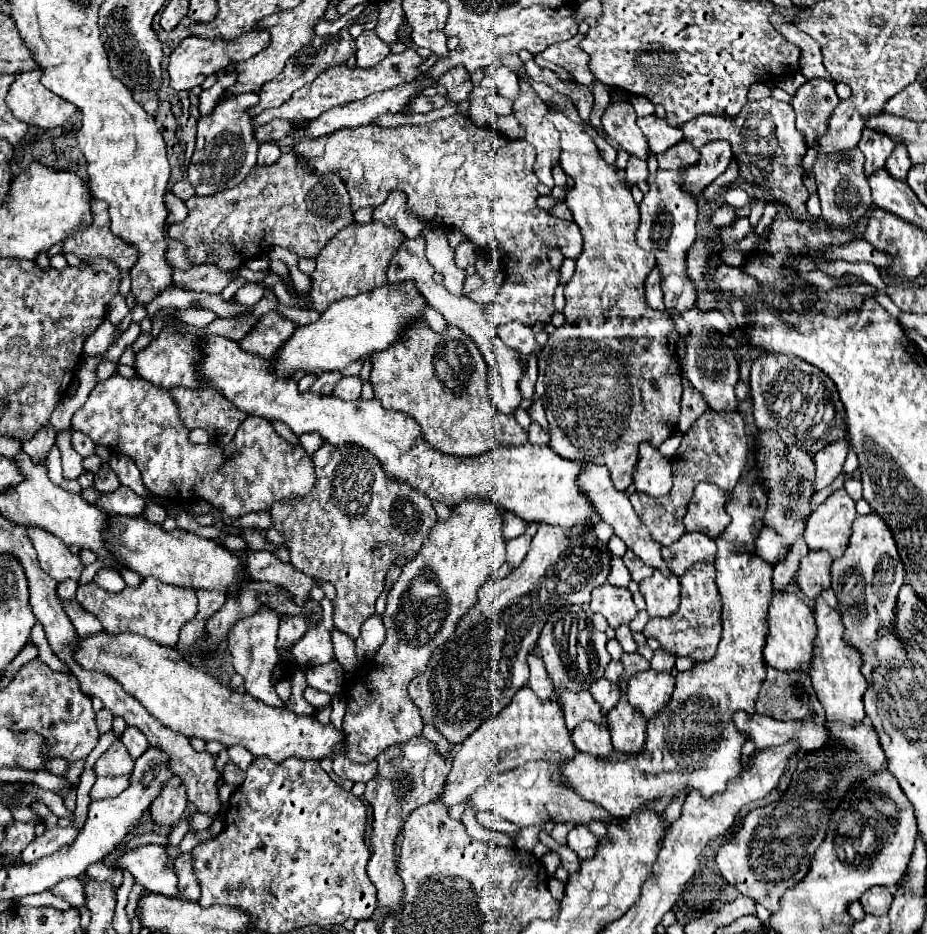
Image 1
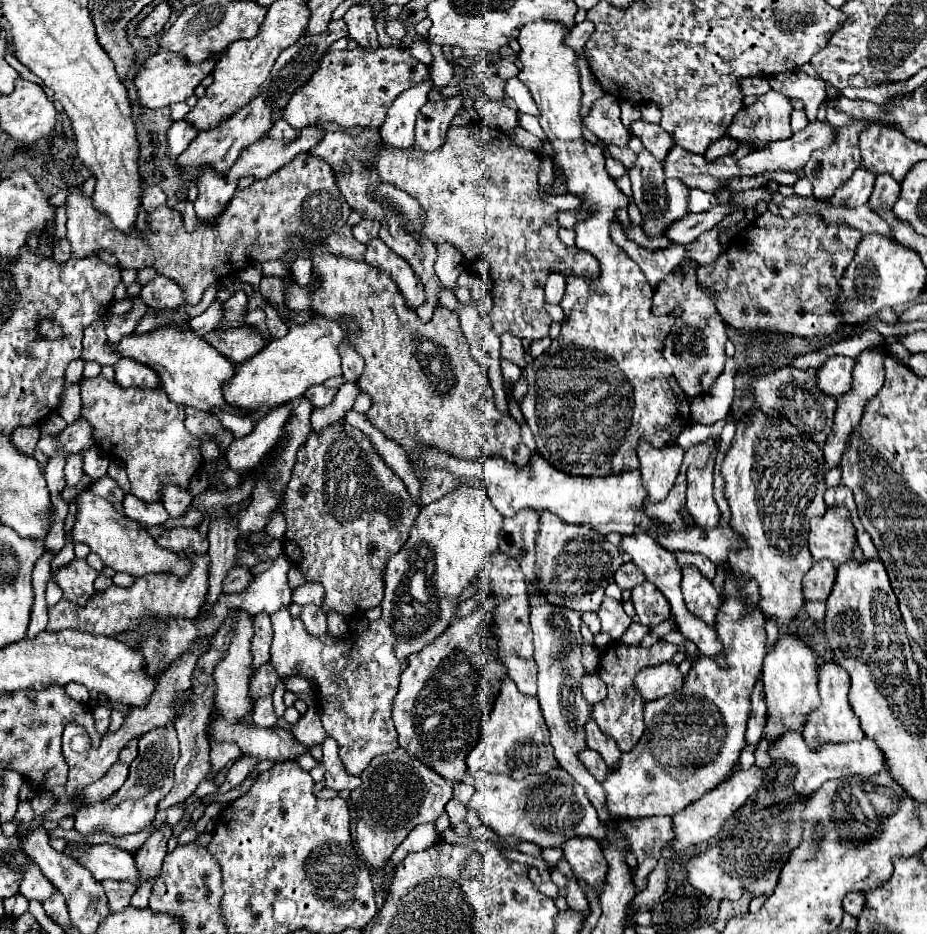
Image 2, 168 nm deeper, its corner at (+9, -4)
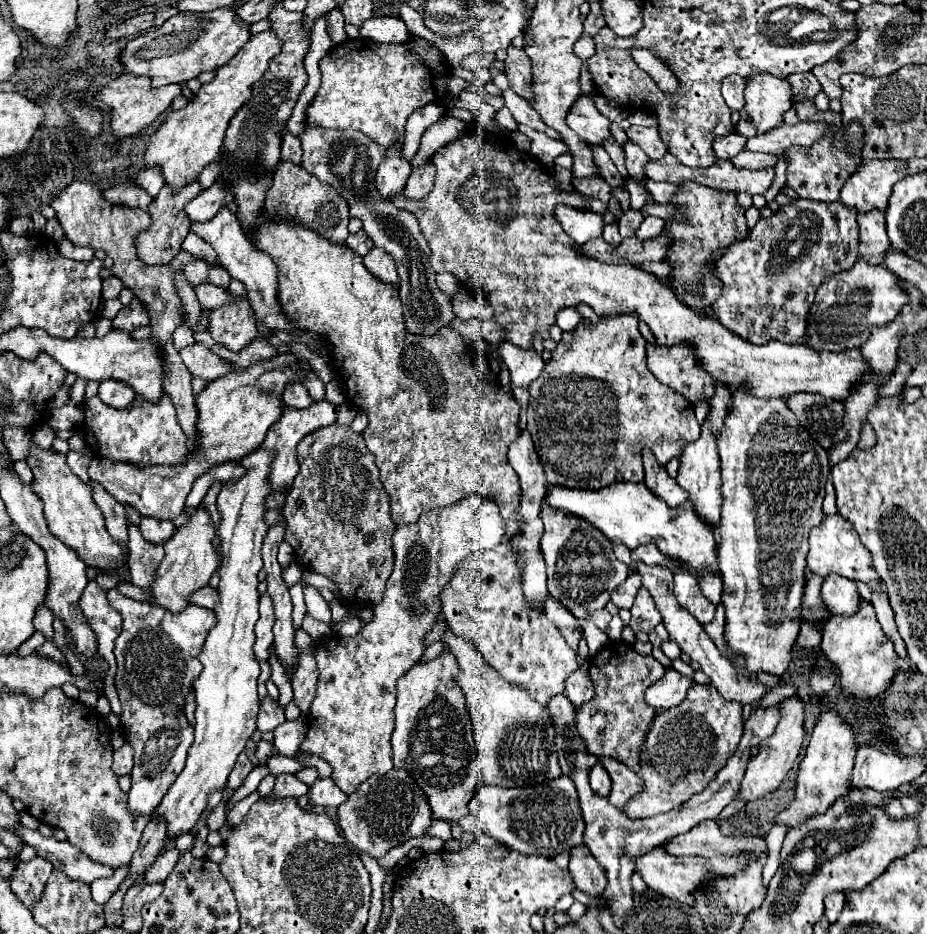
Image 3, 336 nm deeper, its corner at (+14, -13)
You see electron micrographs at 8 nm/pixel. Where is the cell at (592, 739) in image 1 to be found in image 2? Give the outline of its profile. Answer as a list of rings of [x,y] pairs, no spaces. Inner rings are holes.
[[[585,748],[585,750],[579,754],[579,758],[581,758],[581,764],[585,764],[585,768],[587,768],[599,782],[605,778],[605,774],[607,774],[607,764],[605,764],[605,760],[603,760],[595,750]]]

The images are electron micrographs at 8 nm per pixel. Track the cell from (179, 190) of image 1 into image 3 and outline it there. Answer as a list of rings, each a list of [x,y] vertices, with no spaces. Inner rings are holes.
[[[190,233],[190,235],[184,239],[182,249],[188,251],[190,255],[194,255],[194,257],[204,259],[208,265],[222,265],[222,263],[218,261],[216,251],[212,251],[212,247],[208,247],[208,243],[204,243],[204,239],[196,237],[194,233]]]

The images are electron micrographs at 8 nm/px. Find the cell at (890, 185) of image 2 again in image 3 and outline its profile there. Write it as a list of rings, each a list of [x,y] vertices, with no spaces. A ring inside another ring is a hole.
[[[870,211],[866,215],[858,215],[858,229],[858,257],[866,259],[872,265],[882,265],[890,249],[884,227],[884,211]]]

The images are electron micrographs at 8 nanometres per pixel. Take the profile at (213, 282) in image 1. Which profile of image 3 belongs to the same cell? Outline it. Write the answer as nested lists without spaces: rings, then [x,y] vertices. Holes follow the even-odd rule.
[[[134,299],[130,305],[122,307],[118,315],[112,319],[112,329],[132,333],[136,327],[148,325],[148,311],[140,305],[138,299]]]

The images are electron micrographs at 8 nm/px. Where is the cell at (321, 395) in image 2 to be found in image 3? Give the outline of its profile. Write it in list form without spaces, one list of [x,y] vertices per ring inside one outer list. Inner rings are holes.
[[[290,383],[288,387],[284,387],[282,393],[282,403],[288,407],[296,407],[296,409],[306,409],[312,405],[312,397],[308,395],[308,391],[304,389],[302,383]]]

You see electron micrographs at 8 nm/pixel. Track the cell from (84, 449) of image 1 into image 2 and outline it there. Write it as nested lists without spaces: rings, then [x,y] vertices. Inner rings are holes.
[[[95,446],[87,448],[81,452],[81,456],[83,456],[83,470],[85,470],[85,474],[91,476],[91,480],[97,480],[107,474],[109,460],[101,454],[99,448],[95,448]]]

